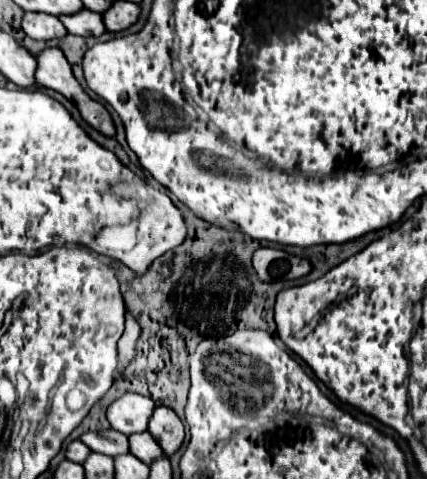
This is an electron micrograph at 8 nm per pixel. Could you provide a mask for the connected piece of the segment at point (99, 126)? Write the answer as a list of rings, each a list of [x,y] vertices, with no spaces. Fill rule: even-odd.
[[[48,48],[48,50],[40,52],[36,82],[40,86],[56,90],[62,96],[66,96],[68,100],[72,100],[78,106],[82,118],[94,130],[102,132],[104,136],[114,136],[116,134],[116,126],[112,122],[110,112],[100,102],[96,102],[94,98],[90,98],[86,94],[86,90],[74,78],[72,68],[70,68],[68,60],[64,58],[64,54],[60,52],[60,48]],[[98,116],[102,116],[102,122],[98,120]]]

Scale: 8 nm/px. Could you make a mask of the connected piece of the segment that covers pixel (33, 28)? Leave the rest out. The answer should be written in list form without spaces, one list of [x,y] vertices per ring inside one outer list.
[[[38,12],[24,14],[22,30],[34,40],[54,40],[54,38],[64,38],[68,34],[64,24],[56,16],[38,14]]]

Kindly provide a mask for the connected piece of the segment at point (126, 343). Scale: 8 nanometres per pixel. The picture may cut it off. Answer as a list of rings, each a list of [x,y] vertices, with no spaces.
[[[126,313],[126,330],[118,342],[118,360],[120,360],[120,368],[118,368],[118,374],[122,374],[130,364],[132,360],[136,358],[136,342],[142,334],[142,328],[138,324],[138,320],[130,314]]]

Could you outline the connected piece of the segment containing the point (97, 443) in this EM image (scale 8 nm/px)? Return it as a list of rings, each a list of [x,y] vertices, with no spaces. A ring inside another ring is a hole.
[[[102,430],[102,432],[88,432],[80,438],[92,452],[100,452],[106,456],[116,456],[130,452],[128,448],[128,436],[116,432],[116,430]]]

